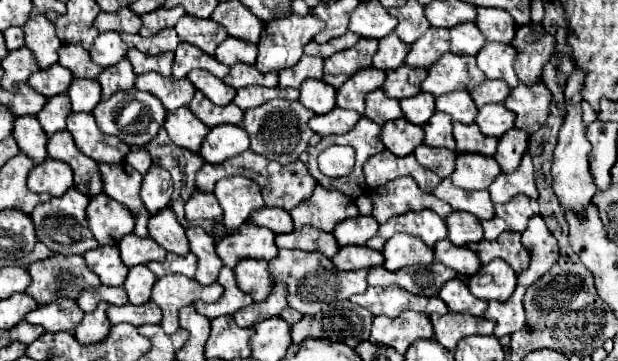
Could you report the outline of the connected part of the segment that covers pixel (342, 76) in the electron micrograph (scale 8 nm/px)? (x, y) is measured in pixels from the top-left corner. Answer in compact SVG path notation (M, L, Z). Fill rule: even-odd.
M360 38L352 48L336 52L332 58L324 60L324 82L340 88L352 74L362 68L372 66L372 56L376 54L378 40Z

